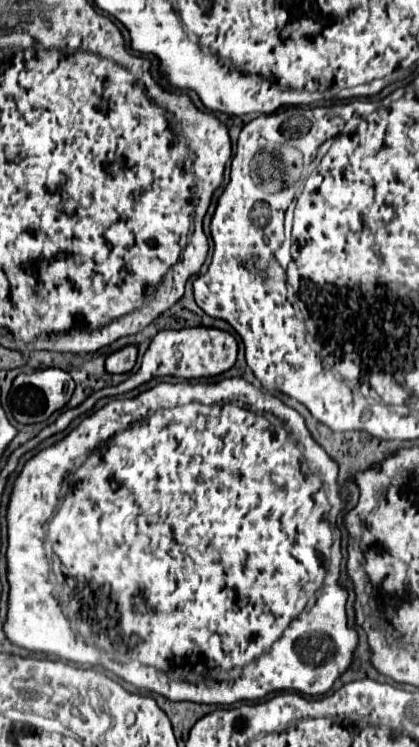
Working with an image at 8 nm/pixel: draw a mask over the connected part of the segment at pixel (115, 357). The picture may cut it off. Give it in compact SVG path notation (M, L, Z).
M127 344L121 350L109 354L107 358L107 372L121 374L121 372L131 372L137 360L137 344Z

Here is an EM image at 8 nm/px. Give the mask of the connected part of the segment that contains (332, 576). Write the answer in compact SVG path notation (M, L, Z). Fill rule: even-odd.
M227 378L227 380L221 380L221 382L202 382L202 381L198 381L198 382L194 382L194 383L189 383L189 382L188 382L188 381L182 381L182 382L178 382L178 383L176 383L176 384L171 384L171 383L169 383L169 382L161 382L161 384L157 384L157 386L155 386L155 388L151 388L151 390L145 390L145 392L141 392L141 394L139 394L139 396L135 396L135 398L123 398L123 400L111 400L111 402L109 402L109 404L105 404L105 406L103 406L103 408L101 408L101 410L97 410L97 412L93 412L93 414L89 414L89 416L87 416L87 418L83 418L83 420L81 420L81 424L79 424L79 426L75 426L75 428L73 428L73 430L71 430L71 432L69 432L69 434L67 434L67 436L65 436L65 438L61 438L61 440L59 440L59 442L55 442L55 444L53 444L53 446L49 446L49 448L45 448L45 450L41 450L41 452L37 452L37 454L35 454L35 456L33 456L33 458L29 458L29 460L27 460L27 462L25 462L25 466L23 466L23 470L21 470L21 472L19 472L19 476L17 476L17 478L15 478L15 482L13 482L13 490L11 490L11 496L9 496L9 506L7 506L7 528L9 528L9 548L7 548L7 580L9 580L9 600L7 600L7 618L5 618L5 624L3 624L3 632L5 632L5 636L7 636L7 640L9 640L9 642L11 642L11 644L15 644L15 646L21 646L21 648L27 648L27 650L31 650L31 652L41 652L41 654L51 654L51 656L57 656L57 658L61 658L61 660L69 660L69 662L75 662L75 664L79 664L79 665L81 665L81 666L85 666L85 667L88 667L88 666L89 666L89 665L92 665L92 664L91 664L91 662L95 662L95 660L97 660L97 654L99 654L99 652L105 652L105 654L107 654L107 656L109 656L109 658L111 658L111 660L113 660L113 661L112 661L112 662L111 662L111 661L109 661L109 659L108 659L108 660L107 660L107 661L105 661L105 662L103 662L103 665L104 665L104 666L105 666L105 667L106 667L106 668L107 668L107 670L109 670L109 671L111 671L111 672L113 672L113 673L114 673L114 674L115 674L115 675L117 675L117 676L118 676L118 677L120 677L120 678L122 678L122 679L123 679L123 680L125 680L125 681L126 681L126 682L128 682L128 683L131 683L131 684L133 684L133 685L134 685L134 686L136 686L136 687L137 687L137 688L139 688L139 689L140 689L140 688L141 688L141 689L142 689L142 690L147 690L147 691L150 691L150 692L153 692L153 693L158 693L158 694L161 694L161 695L163 695L163 696L164 696L164 697L165 697L165 698L167 698L167 699L169 699L169 700L189 700L189 702L199 702L199 704L235 704L235 702L243 702L243 700L259 700L259 698L263 698L263 696L267 696L267 694L269 694L269 692L281 692L281 690L293 690L293 692L295 692L295 690L297 690L297 692L301 692L301 694L309 694L309 696L317 696L317 694L325 694L325 692L329 692L329 690L331 690L331 686L333 686L333 682L335 682L335 680L337 680L337 678L341 678L341 674L343 674L343 672L345 672L345 670L347 670L347 668L349 668L349 664L351 664L351 662L353 662L353 654L355 654L355 648L357 648L357 644L359 644L359 636L357 636L357 632L355 632L355 630L353 630L353 628L349 628L349 626L347 626L347 612L345 612L345 606L347 606L347 588L344 588L344 587L342 587L342 586L341 586L341 584L339 584L339 578L341 578L341 562L342 562L342 553L341 553L341 535L339 535L339 536L336 536L336 537L334 537L334 538L333 538L333 526L334 526L334 527L335 527L335 526L336 526L336 518L337 518L337 516L338 516L338 515L339 515L339 512L341 512L341 510L343 510L343 508L345 508L345 504L347 504L347 496L345 496L345 494L343 494L343 492L341 492L341 486L337 486L337 470L339 470L339 464L337 464L337 462L335 462L335 460L333 460L333 458L331 458L331 456L329 456L329 454L327 454L327 452L325 452L325 450L323 450L323 448L321 448L321 446L319 446L319 444L317 444L317 442L315 442L315 440L313 440L313 438L311 438L311 434L309 434L309 430L307 430L307 426L305 426L305 420L303 420L303 416L301 416L301 414L299 414L299 412L297 412L297 410L293 410L293 408L289 408L289 406L285 406L285 404L283 404L283 402L281 402L281 400L279 400L279 398L275 398L275 396L271 396L271 394L263 394L263 392L261 392L261 390L257 390L257 388L253 388L253 386L251 386L251 384L249 384L249 382L247 382L247 380L237 380L237 378ZM251 410L265 410L265 412L271 412L271 414L275 414L275 416L279 416L279 418L281 418L281 420L279 420L279 418L273 418L273 420L269 420L269 418L267 418L267 416L265 416L265 414L257 414L257 412L251 412ZM73 468L75 468L75 470L77 470L77 472L75 472L75 474L77 474L77 476L75 476L75 486L69 486L69 478L71 478L71 476L73 476ZM65 486L69 486L69 490L67 490L67 494L65 494L65 492L63 492L63 488L65 488ZM97 536L103 536L103 560L101 560L101 544L97 544ZM299 618L301 618L301 628L303 628L303 630L301 630L301 638L299 638L299 640L297 640L297 642L283 642L283 640L281 640L281 638L283 638L283 634L285 634L285 630L287 630L287 628L289 628L289 624L291 624L291 622L293 622L293 620L299 620Z

